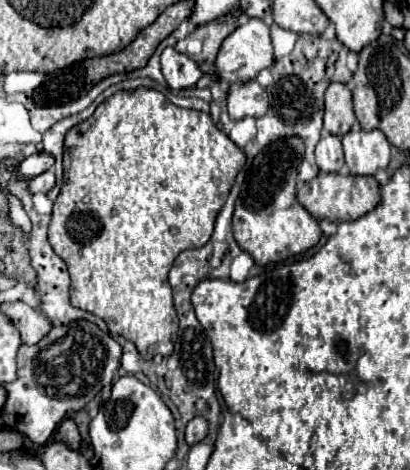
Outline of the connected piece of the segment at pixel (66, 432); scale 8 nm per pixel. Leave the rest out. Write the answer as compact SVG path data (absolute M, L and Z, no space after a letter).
M65 419L65 421L57 427L55 441L63 441L65 445L69 445L69 449L79 451L79 447L81 447L81 435L79 435L79 429L77 429L77 425L75 425L73 419Z

